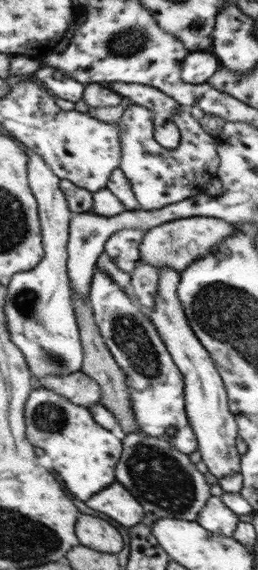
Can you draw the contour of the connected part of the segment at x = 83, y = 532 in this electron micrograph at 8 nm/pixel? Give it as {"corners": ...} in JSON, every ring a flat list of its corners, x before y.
{"corners":[[88,514,78,518,76,536,78,536,82,546,88,546,88,548,98,550,98,552,118,554,124,546,122,536,115,526,104,522,102,518,88,516]]}

